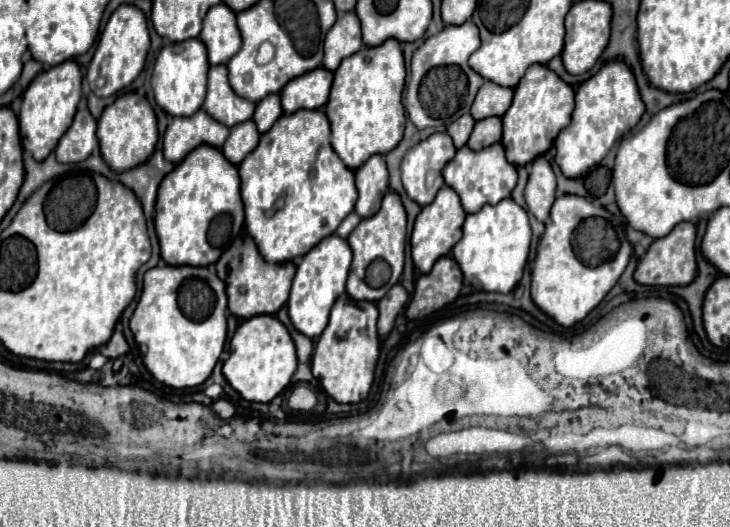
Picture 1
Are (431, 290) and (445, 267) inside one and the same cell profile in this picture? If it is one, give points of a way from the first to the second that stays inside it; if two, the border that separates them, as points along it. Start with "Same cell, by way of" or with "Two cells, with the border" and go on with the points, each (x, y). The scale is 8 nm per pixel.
Same cell, by way of (435, 281)

